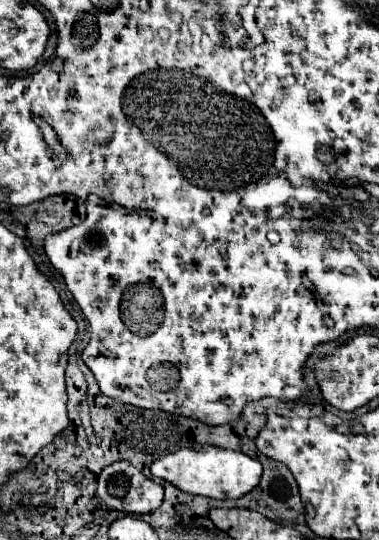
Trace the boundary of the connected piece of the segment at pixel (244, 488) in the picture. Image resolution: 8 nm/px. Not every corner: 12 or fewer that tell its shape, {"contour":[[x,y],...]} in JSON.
{"contour":[[217,446],[183,448],[151,466],[187,494],[241,498],[261,462]]}

